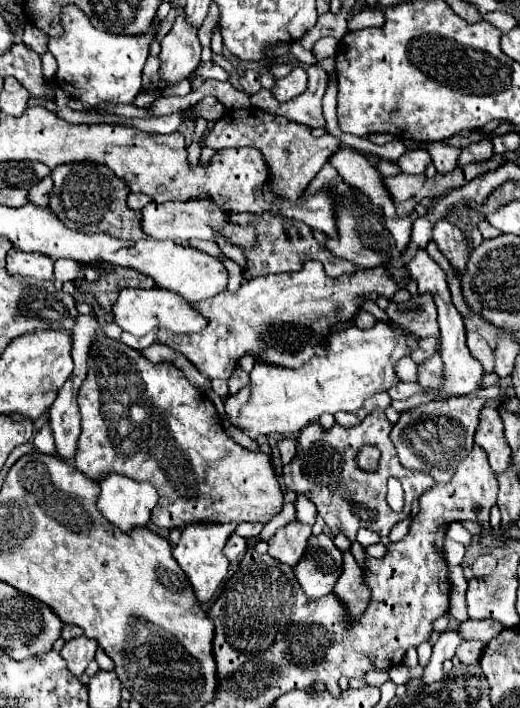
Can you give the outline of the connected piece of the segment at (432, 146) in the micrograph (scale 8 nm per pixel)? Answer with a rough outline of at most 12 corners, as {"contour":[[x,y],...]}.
{"contour":[[429,143],[437,171],[447,173],[457,165],[459,147]]}

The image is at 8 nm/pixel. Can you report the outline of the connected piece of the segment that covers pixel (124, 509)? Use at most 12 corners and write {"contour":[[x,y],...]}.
{"contour":[[119,473],[99,481],[97,509],[121,531],[145,527],[153,485]]}

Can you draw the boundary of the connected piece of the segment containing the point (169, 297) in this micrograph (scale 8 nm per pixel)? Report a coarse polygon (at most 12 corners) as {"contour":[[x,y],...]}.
{"contour":[[123,289],[115,323],[143,337],[153,329],[195,333],[201,317],[167,289]]}

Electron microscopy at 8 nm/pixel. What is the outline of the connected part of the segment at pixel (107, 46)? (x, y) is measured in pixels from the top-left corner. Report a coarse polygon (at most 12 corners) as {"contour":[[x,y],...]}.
{"contour":[[65,23],[55,83],[87,107],[131,103],[157,27]]}

